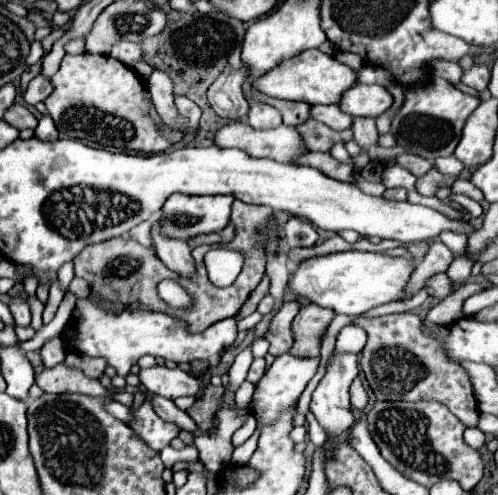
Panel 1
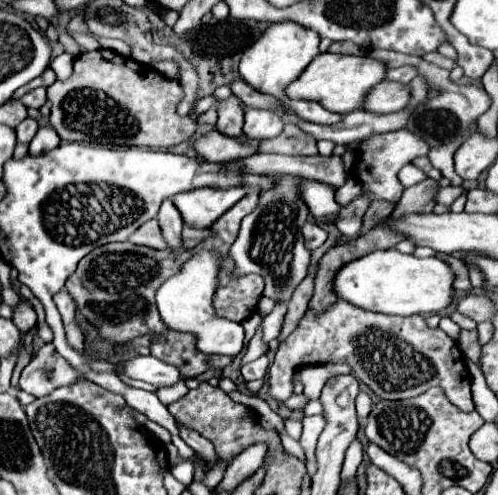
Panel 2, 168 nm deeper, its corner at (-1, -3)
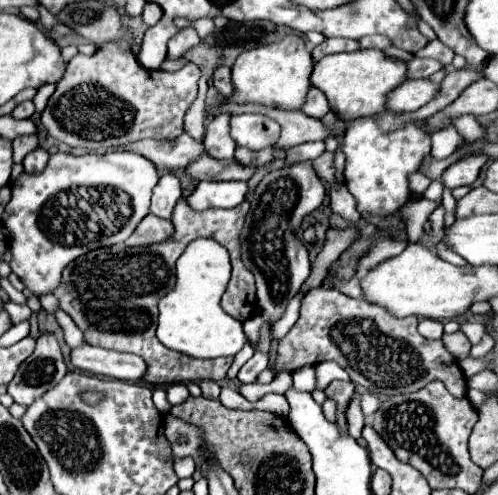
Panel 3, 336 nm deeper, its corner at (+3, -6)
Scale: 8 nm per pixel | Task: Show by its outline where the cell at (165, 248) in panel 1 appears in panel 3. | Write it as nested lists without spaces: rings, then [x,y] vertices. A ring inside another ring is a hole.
[[[164,173],[164,175],[160,177],[160,181],[158,181],[158,185],[154,187],[150,211],[152,211],[156,217],[170,219],[172,209],[174,209],[174,205],[176,205],[176,201],[178,201],[180,197],[182,197],[182,189],[180,189],[180,183],[178,183],[176,175]]]

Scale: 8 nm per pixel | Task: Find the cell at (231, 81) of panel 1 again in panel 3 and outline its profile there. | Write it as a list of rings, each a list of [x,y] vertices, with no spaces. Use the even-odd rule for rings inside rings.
[[[216,115],[204,135],[204,151],[206,155],[218,159],[218,161],[228,161],[234,157],[234,149],[236,143],[230,137],[230,129],[228,129],[228,119],[230,115]]]

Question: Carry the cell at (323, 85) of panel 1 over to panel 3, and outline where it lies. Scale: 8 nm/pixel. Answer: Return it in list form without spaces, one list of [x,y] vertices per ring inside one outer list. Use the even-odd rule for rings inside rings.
[[[358,49],[320,59],[312,71],[312,85],[324,91],[330,101],[330,109],[340,119],[370,117],[386,111],[386,95],[406,81],[406,71],[404,61],[388,57],[380,49]]]

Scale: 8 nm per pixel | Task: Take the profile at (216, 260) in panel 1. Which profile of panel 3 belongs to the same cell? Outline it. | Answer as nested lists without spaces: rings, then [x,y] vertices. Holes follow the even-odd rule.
[[[312,161],[294,163],[288,169],[270,171],[256,187],[250,197],[250,211],[240,235],[242,241],[242,261],[256,277],[258,289],[258,307],[262,309],[260,317],[250,317],[244,321],[244,333],[252,347],[260,341],[260,329],[268,321],[274,325],[286,311],[288,301],[298,293],[302,283],[310,275],[308,251],[302,245],[298,233],[304,215],[320,207],[326,189],[312,169]]]

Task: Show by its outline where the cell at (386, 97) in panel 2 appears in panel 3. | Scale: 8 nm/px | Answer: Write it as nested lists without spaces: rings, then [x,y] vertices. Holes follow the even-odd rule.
[[[408,79],[392,93],[388,93],[386,109],[392,113],[416,111],[422,105],[426,105],[430,99],[434,99],[438,91],[440,91],[440,83],[434,83],[432,79]]]

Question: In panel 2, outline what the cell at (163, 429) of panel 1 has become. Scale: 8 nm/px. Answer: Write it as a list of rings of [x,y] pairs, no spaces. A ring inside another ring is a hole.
[[[178,382],[172,388],[160,388],[160,390],[156,390],[156,396],[160,398],[162,404],[172,404],[172,402],[176,402],[180,398],[178,388],[186,388],[186,384],[184,382]]]

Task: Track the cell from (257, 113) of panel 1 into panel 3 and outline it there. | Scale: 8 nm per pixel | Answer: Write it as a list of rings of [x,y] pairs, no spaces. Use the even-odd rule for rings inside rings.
[[[260,113],[230,115],[230,135],[236,145],[250,151],[260,151],[276,145],[280,137],[280,125],[268,115]]]

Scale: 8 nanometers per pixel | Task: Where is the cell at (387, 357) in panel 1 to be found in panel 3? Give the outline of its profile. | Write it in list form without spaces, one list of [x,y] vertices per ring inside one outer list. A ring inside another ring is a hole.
[[[316,287],[306,293],[296,325],[278,345],[274,371],[294,371],[302,365],[336,361],[352,379],[374,395],[402,395],[440,379],[454,397],[466,395],[466,377],[444,343],[428,341],[416,331],[418,319],[396,317],[384,307],[352,299],[336,289]]]

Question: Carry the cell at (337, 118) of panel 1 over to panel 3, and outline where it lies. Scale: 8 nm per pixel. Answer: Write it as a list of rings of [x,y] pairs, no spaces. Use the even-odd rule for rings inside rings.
[[[312,87],[308,97],[306,97],[306,103],[302,107],[302,111],[314,119],[322,119],[328,111],[330,111],[330,105],[328,105],[328,99],[326,95],[318,89],[318,87]]]

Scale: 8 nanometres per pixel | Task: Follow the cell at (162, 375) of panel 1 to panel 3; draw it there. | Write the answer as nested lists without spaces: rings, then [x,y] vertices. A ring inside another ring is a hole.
[[[82,343],[80,347],[72,349],[70,361],[76,369],[120,381],[140,381],[146,371],[146,365],[138,355],[94,347],[88,343]]]

